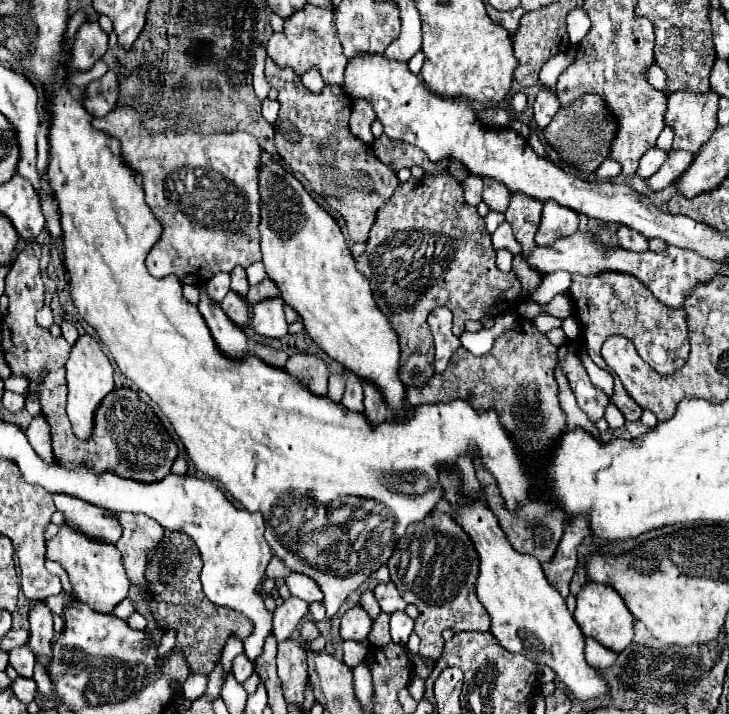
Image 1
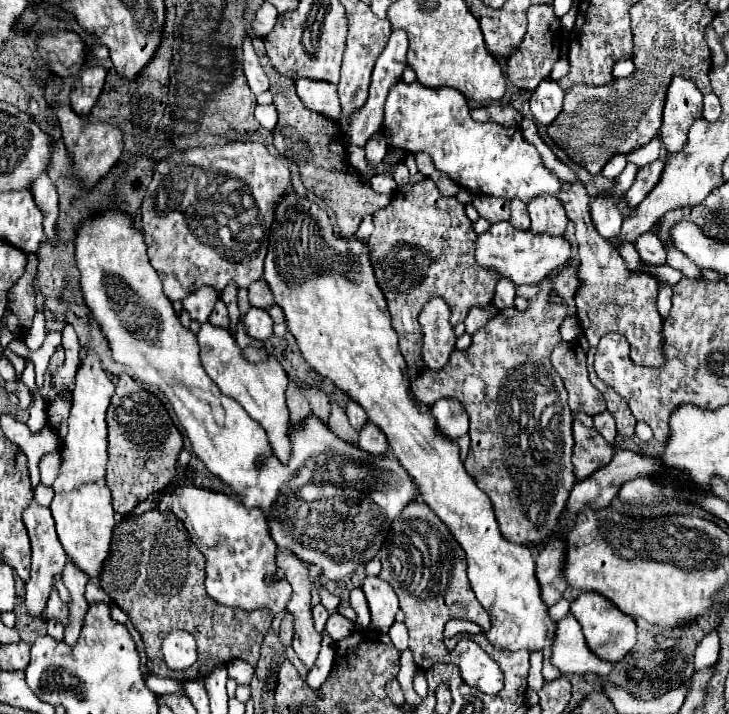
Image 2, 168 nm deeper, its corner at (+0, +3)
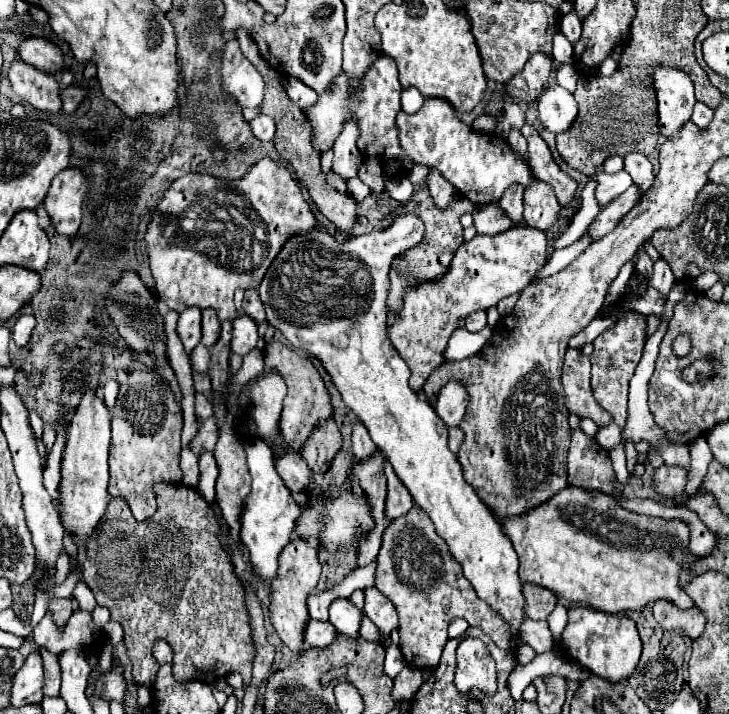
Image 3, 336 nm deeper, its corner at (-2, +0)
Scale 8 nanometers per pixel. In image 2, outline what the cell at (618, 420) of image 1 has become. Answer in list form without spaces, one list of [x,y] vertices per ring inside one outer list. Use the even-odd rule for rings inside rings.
[[[605,411],[605,413],[601,413],[601,415],[597,415],[597,417],[593,417],[595,419],[595,429],[613,445],[613,441],[615,441],[615,437],[617,437],[617,429],[615,429],[615,417],[609,413],[609,411]]]

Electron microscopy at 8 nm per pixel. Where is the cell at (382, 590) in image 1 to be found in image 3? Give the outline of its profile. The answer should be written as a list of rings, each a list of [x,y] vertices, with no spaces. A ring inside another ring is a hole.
[[[365,590],[365,608],[363,614],[379,628],[383,636],[389,636],[397,628],[397,614],[391,602],[377,590]]]

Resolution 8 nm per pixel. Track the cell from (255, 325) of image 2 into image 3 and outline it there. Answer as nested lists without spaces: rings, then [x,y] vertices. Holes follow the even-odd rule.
[[[245,314],[235,318],[233,322],[233,338],[231,338],[231,352],[245,356],[247,352],[251,352],[257,346],[257,324],[251,322],[251,318],[247,318]]]

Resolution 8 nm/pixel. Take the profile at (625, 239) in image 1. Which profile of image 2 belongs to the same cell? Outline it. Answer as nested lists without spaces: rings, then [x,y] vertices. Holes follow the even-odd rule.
[[[653,229],[643,233],[641,239],[635,241],[635,249],[639,251],[639,255],[645,263],[651,263],[651,265],[663,265],[665,263],[665,257],[667,257],[665,247]]]

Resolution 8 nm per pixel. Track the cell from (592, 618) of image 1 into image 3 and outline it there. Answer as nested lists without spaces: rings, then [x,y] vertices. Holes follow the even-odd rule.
[[[585,606],[569,608],[569,622],[561,634],[561,640],[567,656],[575,658],[591,674],[609,682],[627,680],[635,672],[643,648],[635,622],[631,618],[623,614],[599,612]]]

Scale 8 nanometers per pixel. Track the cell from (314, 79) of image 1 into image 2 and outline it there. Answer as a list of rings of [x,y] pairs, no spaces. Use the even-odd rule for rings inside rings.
[[[297,79],[295,81],[297,95],[301,97],[303,105],[329,115],[329,119],[337,119],[341,115],[341,103],[337,97],[337,87],[327,81],[313,81],[313,79]]]

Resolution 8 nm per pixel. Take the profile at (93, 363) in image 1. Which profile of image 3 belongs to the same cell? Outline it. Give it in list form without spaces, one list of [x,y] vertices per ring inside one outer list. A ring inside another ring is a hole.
[[[87,392],[81,398],[81,404],[75,410],[75,416],[71,420],[69,432],[67,432],[67,442],[63,450],[63,470],[61,470],[61,522],[65,530],[69,530],[75,538],[87,540],[91,532],[95,530],[97,522],[107,510],[109,504],[109,494],[107,494],[107,484],[109,484],[109,466],[107,466],[107,456],[109,456],[109,440],[111,440],[111,414],[105,408],[103,400],[95,392]]]

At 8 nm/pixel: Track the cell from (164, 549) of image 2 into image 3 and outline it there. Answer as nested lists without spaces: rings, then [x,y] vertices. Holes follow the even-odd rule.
[[[155,484],[155,498],[157,498],[157,512],[153,514],[153,518],[147,518],[145,522],[135,522],[135,518],[131,516],[131,510],[125,506],[125,502],[121,498],[113,498],[107,506],[107,512],[105,516],[99,520],[97,528],[93,530],[91,538],[87,540],[87,548],[85,548],[85,574],[81,572],[85,584],[91,588],[91,592],[95,594],[97,598],[97,604],[99,606],[105,606],[109,608],[111,612],[111,620],[119,622],[123,626],[123,642],[125,642],[125,648],[127,648],[127,654],[131,658],[131,664],[133,664],[133,680],[137,684],[143,684],[143,686],[149,686],[153,680],[155,680],[155,674],[159,670],[159,664],[155,662],[155,658],[151,658],[153,654],[153,642],[157,638],[163,638],[171,644],[173,652],[175,652],[175,666],[173,666],[173,672],[175,672],[175,678],[179,682],[183,680],[199,680],[199,682],[217,682],[221,678],[225,678],[227,674],[231,672],[241,672],[243,676],[243,684],[245,688],[251,684],[251,664],[253,664],[253,654],[255,654],[255,646],[251,642],[251,628],[249,628],[249,614],[245,610],[245,598],[243,598],[243,586],[239,584],[237,576],[235,576],[235,568],[227,556],[227,552],[221,548],[221,542],[219,542],[219,522],[211,510],[211,506],[207,504],[207,500],[193,488],[187,488],[183,484]]]

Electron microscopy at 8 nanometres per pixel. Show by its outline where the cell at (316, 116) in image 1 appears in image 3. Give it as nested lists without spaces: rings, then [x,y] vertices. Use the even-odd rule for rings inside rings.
[[[237,28],[237,30],[235,30],[235,36],[237,36],[237,42],[239,42],[239,46],[241,46],[241,52],[255,64],[255,68],[259,70],[259,74],[261,74],[263,80],[265,80],[265,98],[263,98],[263,102],[261,102],[261,106],[259,106],[259,112],[261,112],[261,114],[267,114],[267,116],[271,116],[271,118],[275,120],[277,132],[275,132],[273,142],[275,142],[277,152],[293,166],[299,184],[307,188],[307,192],[309,192],[311,200],[315,202],[317,210],[319,210],[321,214],[325,214],[325,218],[331,220],[339,230],[351,230],[353,222],[357,220],[357,218],[355,218],[357,204],[355,204],[355,200],[353,200],[349,194],[339,194],[339,192],[335,192],[335,190],[325,182],[325,176],[321,174],[321,166],[319,166],[319,158],[321,158],[321,156],[319,156],[319,152],[311,146],[311,126],[309,126],[309,122],[305,120],[305,114],[301,112],[299,106],[295,106],[295,104],[287,98],[287,94],[285,94],[283,86],[281,86],[281,80],[279,80],[279,78],[281,78],[279,72],[277,72],[277,70],[271,70],[271,66],[267,66],[267,62],[263,62],[261,54],[259,54],[255,42],[251,42],[251,36],[247,34],[247,30]]]

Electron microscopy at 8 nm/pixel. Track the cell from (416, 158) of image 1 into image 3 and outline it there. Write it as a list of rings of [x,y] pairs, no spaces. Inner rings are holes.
[[[431,170],[427,178],[427,188],[437,206],[449,206],[457,198],[455,186],[451,186],[451,182],[447,182],[437,170]]]

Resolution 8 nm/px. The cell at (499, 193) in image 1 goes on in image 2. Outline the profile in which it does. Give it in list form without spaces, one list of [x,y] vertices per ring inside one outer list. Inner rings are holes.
[[[477,195],[473,199],[473,205],[479,211],[479,215],[491,223],[509,221],[509,201],[507,199],[493,197],[493,195]]]

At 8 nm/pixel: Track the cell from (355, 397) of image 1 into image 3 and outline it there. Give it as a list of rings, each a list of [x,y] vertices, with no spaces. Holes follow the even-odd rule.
[[[359,422],[355,426],[355,430],[353,430],[353,454],[355,454],[355,462],[367,460],[375,452],[377,452],[377,446],[371,442],[371,436],[367,434],[367,428],[363,428],[361,422]]]

